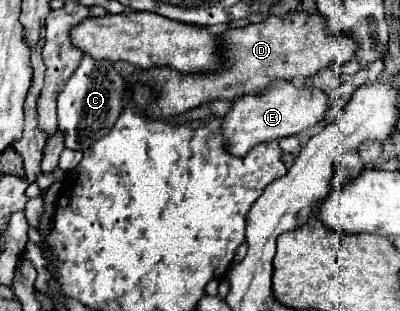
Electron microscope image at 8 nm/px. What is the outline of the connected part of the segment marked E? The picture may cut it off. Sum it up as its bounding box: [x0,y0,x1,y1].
[225,81,331,157]

